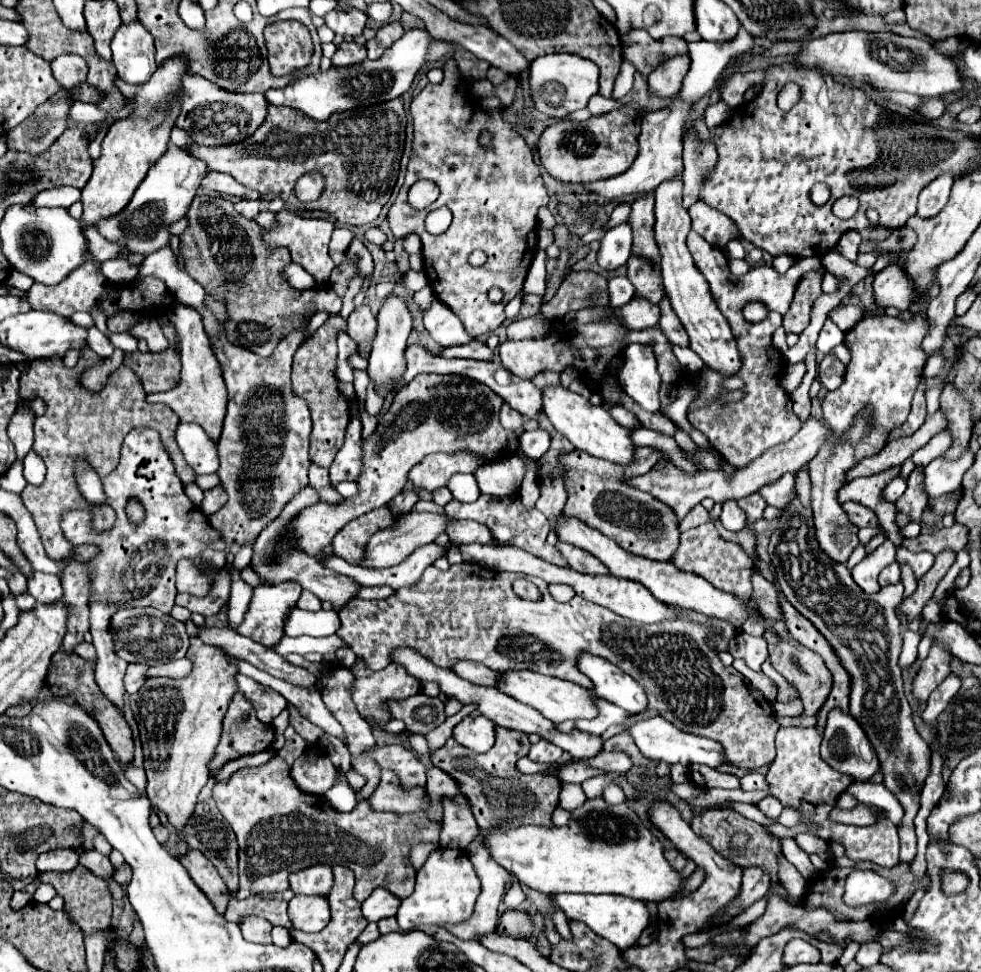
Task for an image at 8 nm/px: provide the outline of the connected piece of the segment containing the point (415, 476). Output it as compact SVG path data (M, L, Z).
M459 451L455 455L427 455L411 469L409 483L425 491L435 491L437 487L443 487L451 475L475 473L479 465L483 465L483 459L479 459L479 455L471 455L469 451Z

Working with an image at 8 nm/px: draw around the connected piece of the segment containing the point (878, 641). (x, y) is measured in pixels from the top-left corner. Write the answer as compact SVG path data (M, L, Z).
M795 497L791 507L781 513L777 529L771 535L769 557L785 599L807 617L821 635L825 635L839 663L851 675L849 711L877 749L881 771L885 775L883 785L905 809L903 825L899 827L901 861L911 863L917 853L913 819L919 811L919 793L929 771L931 749L915 731L911 707L903 689L903 671L897 665L903 631L899 617L895 615L895 605L903 599L903 583L887 585L877 595L865 595L859 591L849 569L843 563L835 563L819 549L811 509L799 503L799 497Z

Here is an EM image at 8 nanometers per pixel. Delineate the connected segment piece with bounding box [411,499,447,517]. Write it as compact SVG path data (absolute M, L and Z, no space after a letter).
M420 500L415 507L412 509L411 512L431 512L431 513L439 513L439 515L443 515L443 517L447 517L445 513L443 513L443 507L439 507L439 505L435 505L433 501Z

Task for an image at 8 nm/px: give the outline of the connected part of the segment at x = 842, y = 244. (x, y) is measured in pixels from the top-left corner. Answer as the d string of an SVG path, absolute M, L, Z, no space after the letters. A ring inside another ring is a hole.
M849 231L847 235L841 237L837 249L839 249L839 253L845 259L849 259L849 261L855 263L857 261L857 255L859 255L859 243L861 243L861 235L857 231Z

